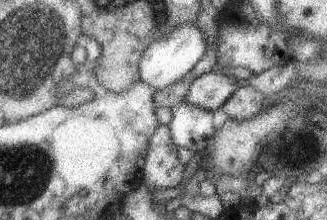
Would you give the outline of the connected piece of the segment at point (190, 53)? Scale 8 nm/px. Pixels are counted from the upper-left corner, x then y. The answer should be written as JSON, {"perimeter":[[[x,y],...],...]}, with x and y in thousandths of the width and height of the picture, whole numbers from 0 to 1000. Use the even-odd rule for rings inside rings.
{"perimeter":[[[560,100],[523,155],[511,155],[505,173],[456,200],[456,218],[443,227],[425,277],[431,291],[431,364],[440,364],[443,382],[480,400],[483,414],[508,405],[523,382],[547,373],[578,341],[578,327],[602,300],[602,282],[627,255],[633,223],[627,145],[602,109]]]}

